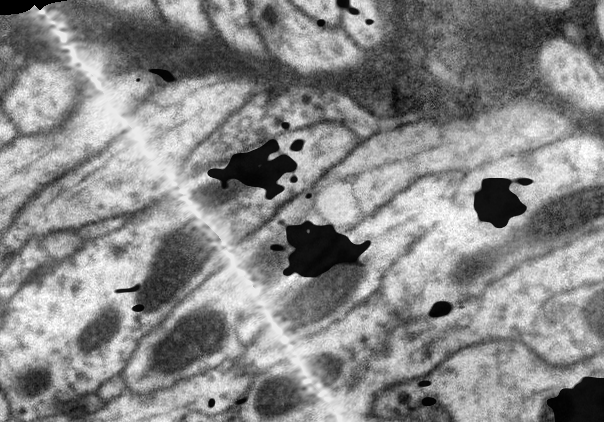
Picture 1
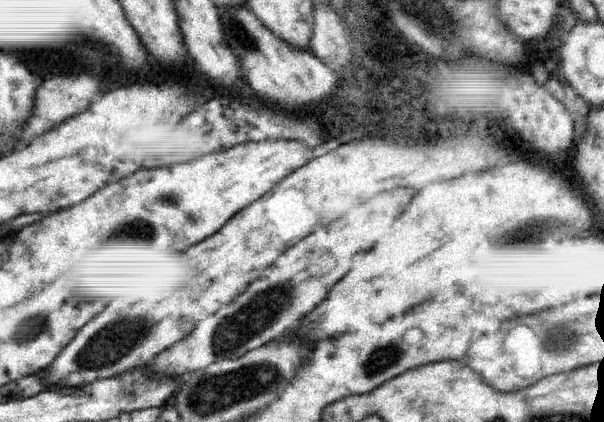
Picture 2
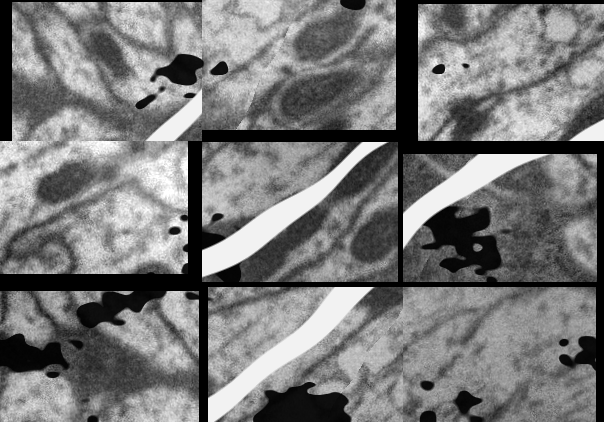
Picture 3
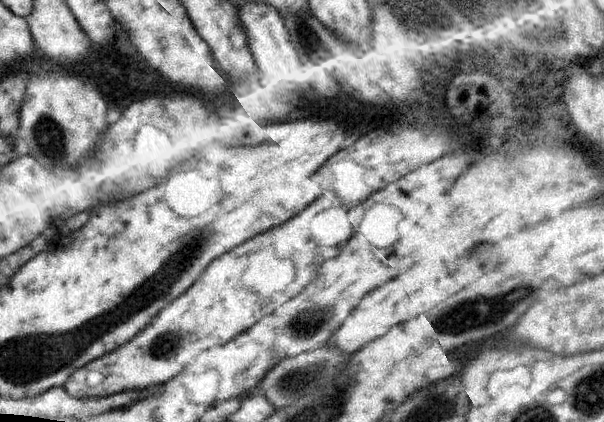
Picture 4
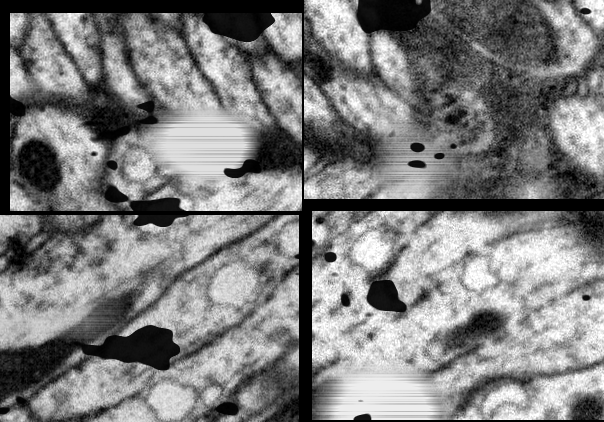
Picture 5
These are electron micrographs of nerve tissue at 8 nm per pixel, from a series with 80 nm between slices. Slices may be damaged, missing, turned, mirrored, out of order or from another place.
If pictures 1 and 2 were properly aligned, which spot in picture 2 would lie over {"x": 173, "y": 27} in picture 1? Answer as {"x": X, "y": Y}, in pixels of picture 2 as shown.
{"x": 138, "y": 30}

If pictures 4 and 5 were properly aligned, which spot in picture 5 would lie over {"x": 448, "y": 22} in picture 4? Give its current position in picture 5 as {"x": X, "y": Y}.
{"x": 441, "y": 24}

